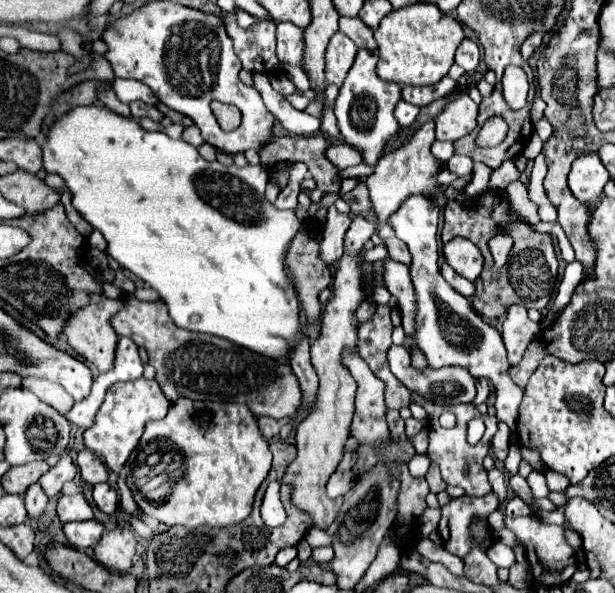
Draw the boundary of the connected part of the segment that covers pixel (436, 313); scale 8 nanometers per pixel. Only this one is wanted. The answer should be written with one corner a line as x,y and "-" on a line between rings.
410,195
396,213
390,215
390,225
398,239
402,239
412,255
410,275
416,289
418,299
418,313
416,313
416,341
418,347
428,357
430,367
442,365
460,365
468,367
476,377
488,377
498,391
496,411
498,419
510,427
510,433
516,433
516,419
518,407
522,403
524,391
510,379
508,369
510,363
506,361
504,343
500,339
500,331
490,327
482,321
482,317
472,309
470,301
456,293
440,275
438,269
438,217
442,207
434,197
426,195

